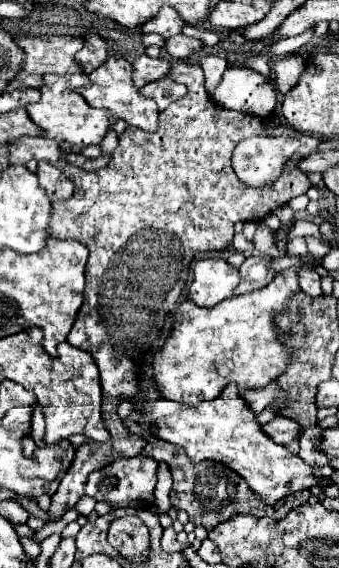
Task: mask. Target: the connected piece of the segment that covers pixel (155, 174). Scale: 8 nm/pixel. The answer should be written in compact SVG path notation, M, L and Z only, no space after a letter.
M173 59L167 71L167 77L175 83L183 83L187 87L187 95L171 103L171 107L167 107L165 111L161 111L157 131L147 133L135 127L127 127L119 135L119 143L115 151L111 153L109 163L103 169L85 171L75 165L65 165L63 175L75 185L75 193L71 199L51 203L51 221L49 221L47 233L59 239L75 239L89 249L89 259L85 267L83 305L75 317L73 329L67 335L67 343L77 349L91 351L91 357L99 367L101 389L103 389L101 419L103 419L105 429L111 433L109 447L107 443L87 441L91 445L83 443L77 449L67 475L63 477L55 495L51 495L51 507L47 511L51 521L61 519L63 513L73 509L77 501L85 495L85 483L87 483L89 473L113 463L119 457L125 457L125 459L137 457L147 445L145 439L137 435L129 435L129 433L123 435L125 427L121 425L121 419L117 415L117 403L119 399L129 401L137 395L137 387L139 387L137 385L137 361L143 357L145 351L151 349L151 343L157 339L165 323L165 315L161 315L157 309L165 305L165 299L169 293L175 293L175 289L179 293L183 291L187 277L189 277L189 267L195 255L203 251L227 249L233 239L235 223L262 220L265 215L273 213L277 207L289 203L293 197L307 193L307 189L311 187L307 175L295 167L297 157L293 157L283 167L279 181L273 181L261 189L247 187L245 183L241 183L231 167L231 153L235 145L245 137L287 133L289 129L283 125L271 131L265 127L265 121L259 117L219 107L209 97L203 85L205 77L199 65L187 65L187 63L181 63L179 59Z

